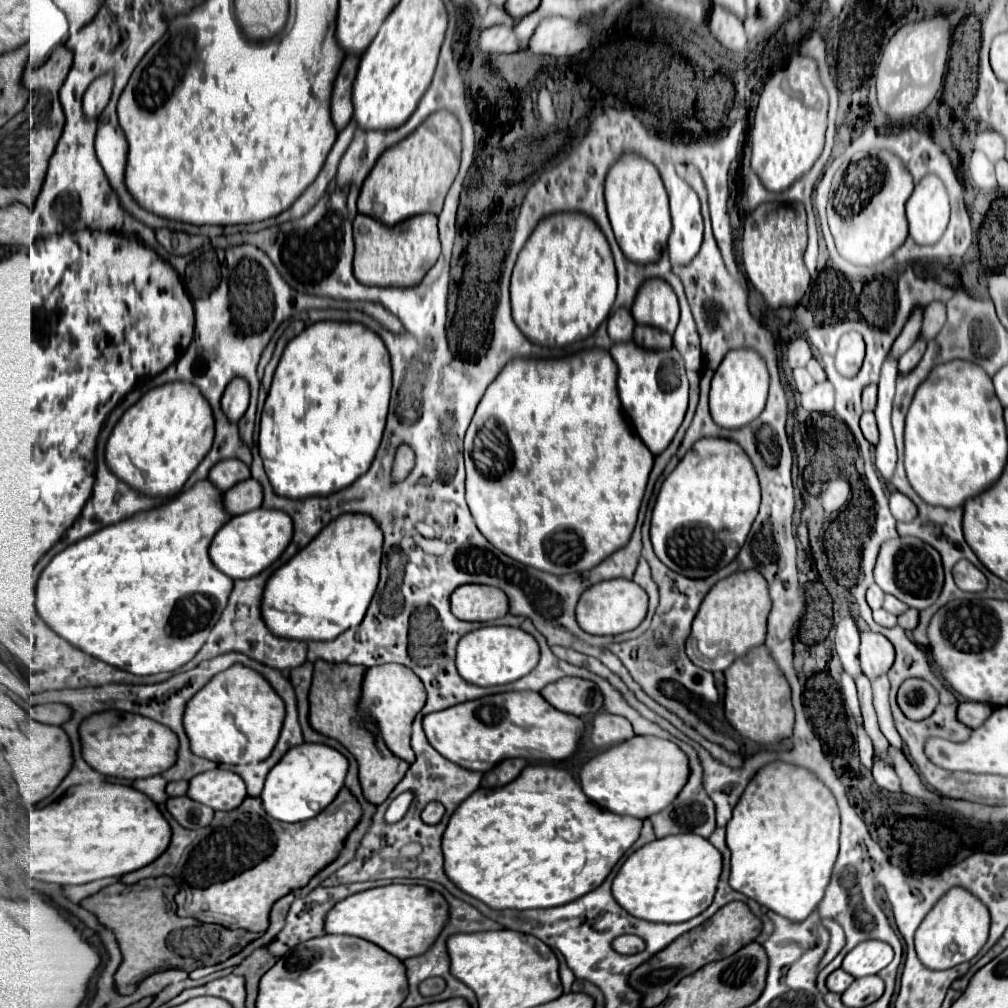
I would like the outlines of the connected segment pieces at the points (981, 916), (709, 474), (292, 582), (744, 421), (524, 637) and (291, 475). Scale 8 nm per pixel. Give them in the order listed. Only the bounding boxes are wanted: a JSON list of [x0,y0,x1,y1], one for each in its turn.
[[915,887,989,969],[651,439,759,579],[263,513,383,641],[709,349,769,429],[457,627,539,687],[259,321,391,499]]

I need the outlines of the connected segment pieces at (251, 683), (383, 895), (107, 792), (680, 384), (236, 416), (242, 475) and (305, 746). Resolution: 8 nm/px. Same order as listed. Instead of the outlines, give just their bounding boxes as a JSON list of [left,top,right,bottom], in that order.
[[183,663,285,763],[327,885,449,961],[27,783,171,885],[609,341,689,455],[221,377,249,421],[209,459,251,491],[261,743,349,823]]

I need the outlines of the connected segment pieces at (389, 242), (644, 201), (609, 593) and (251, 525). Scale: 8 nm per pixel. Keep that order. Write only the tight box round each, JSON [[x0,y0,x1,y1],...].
[[353,213,441,287],[605,153,671,263],[577,579,647,635],[209,507,293,579]]

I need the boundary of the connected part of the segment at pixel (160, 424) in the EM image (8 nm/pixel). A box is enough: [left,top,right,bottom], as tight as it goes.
[105,381,215,497]

